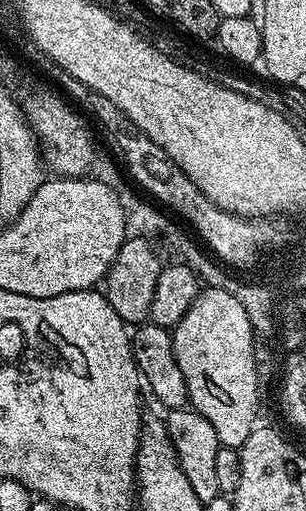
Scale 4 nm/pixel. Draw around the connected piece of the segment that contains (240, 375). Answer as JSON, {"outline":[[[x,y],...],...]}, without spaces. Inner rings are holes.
{"outline":[[[206,287],[198,291],[187,314],[173,325],[171,335],[175,362],[183,370],[193,411],[203,414],[215,426],[222,448],[241,449],[258,423],[257,404],[259,408],[263,400],[257,387],[252,322],[243,302],[228,287]]]}

